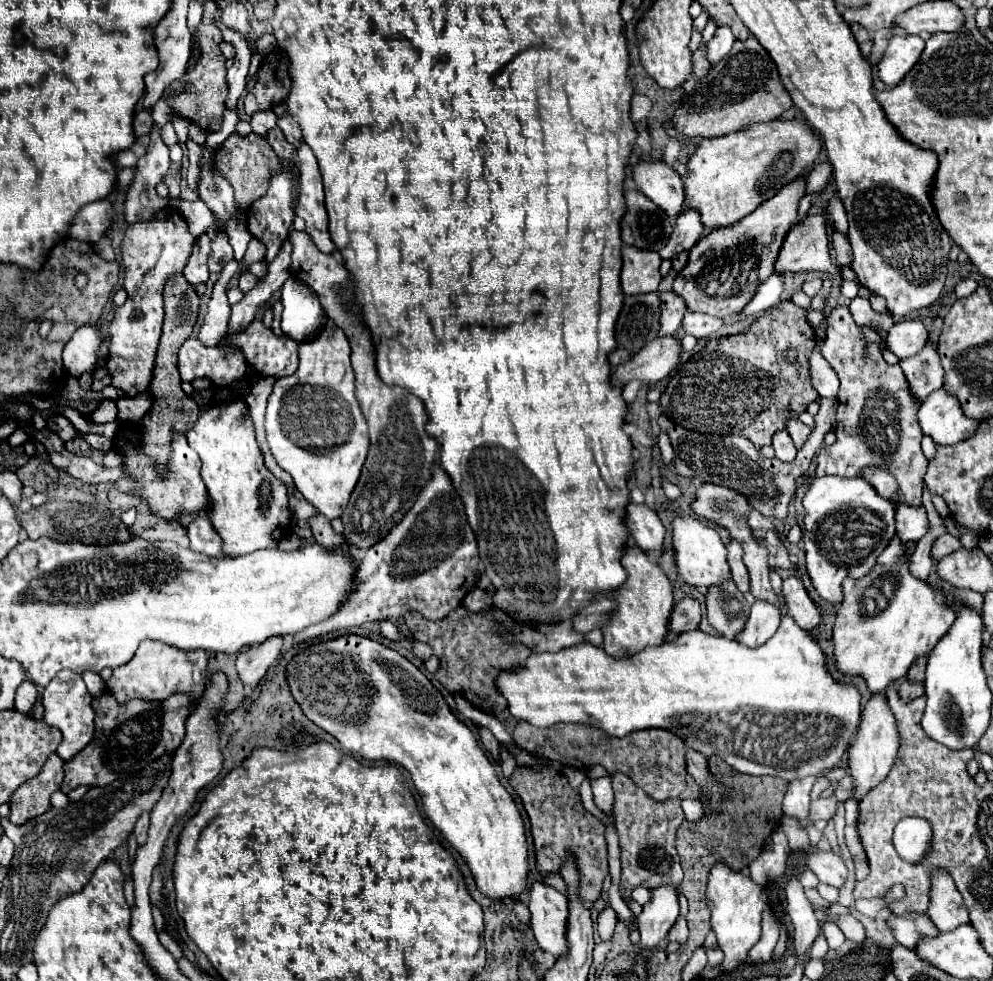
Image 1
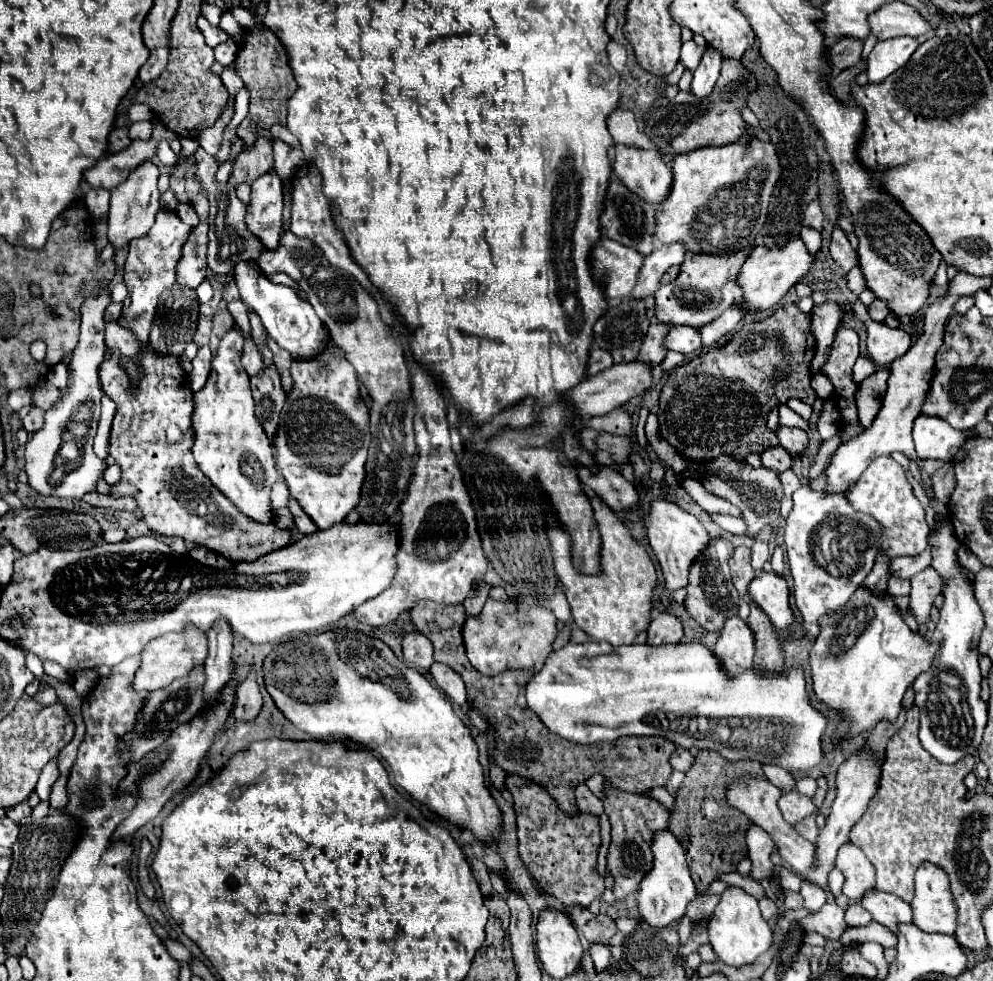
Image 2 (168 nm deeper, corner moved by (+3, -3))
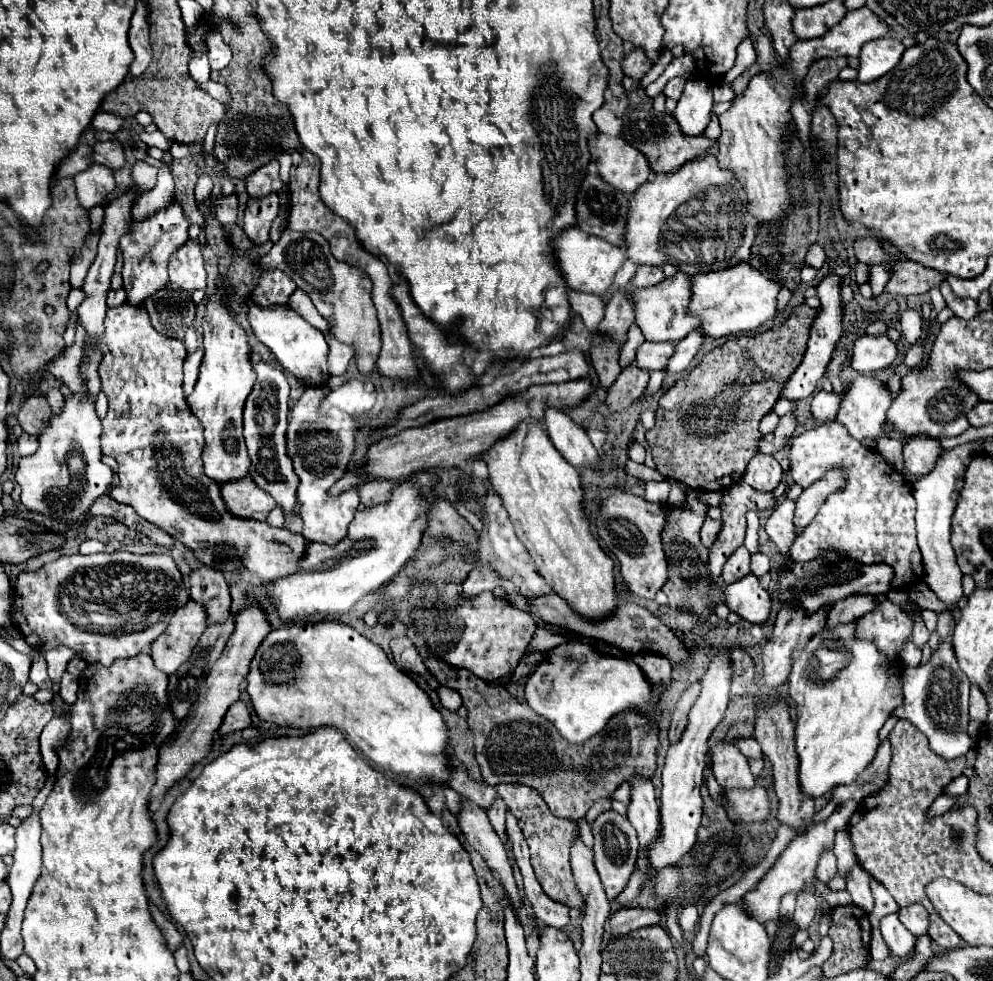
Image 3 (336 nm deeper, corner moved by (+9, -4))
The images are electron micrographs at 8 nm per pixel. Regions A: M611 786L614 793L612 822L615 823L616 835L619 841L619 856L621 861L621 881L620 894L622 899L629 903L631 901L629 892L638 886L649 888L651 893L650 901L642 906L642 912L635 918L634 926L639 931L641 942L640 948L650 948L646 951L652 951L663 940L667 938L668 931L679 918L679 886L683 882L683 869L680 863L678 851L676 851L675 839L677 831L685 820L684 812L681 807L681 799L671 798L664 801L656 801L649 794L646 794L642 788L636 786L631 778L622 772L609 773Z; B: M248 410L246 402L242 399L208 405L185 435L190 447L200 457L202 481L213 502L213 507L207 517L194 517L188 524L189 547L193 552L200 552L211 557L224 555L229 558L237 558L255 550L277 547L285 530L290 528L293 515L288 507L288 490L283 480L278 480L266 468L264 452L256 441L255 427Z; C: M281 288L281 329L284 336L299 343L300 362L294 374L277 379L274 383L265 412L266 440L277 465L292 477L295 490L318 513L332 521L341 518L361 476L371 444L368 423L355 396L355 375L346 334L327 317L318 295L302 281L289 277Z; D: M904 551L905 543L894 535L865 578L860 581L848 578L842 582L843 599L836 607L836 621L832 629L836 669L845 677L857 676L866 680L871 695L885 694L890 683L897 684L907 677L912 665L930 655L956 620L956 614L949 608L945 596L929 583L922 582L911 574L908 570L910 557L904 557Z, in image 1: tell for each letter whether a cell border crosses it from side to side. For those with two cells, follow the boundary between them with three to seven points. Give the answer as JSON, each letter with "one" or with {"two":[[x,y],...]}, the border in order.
{"A":{"two":[[677,888],[664,884],[650,889]]},"B":{"two":[[208,516],[215,531],[221,538],[223,554]]},"C":{"two":[[329,319],[316,335],[299,343]]},"D":"one"}

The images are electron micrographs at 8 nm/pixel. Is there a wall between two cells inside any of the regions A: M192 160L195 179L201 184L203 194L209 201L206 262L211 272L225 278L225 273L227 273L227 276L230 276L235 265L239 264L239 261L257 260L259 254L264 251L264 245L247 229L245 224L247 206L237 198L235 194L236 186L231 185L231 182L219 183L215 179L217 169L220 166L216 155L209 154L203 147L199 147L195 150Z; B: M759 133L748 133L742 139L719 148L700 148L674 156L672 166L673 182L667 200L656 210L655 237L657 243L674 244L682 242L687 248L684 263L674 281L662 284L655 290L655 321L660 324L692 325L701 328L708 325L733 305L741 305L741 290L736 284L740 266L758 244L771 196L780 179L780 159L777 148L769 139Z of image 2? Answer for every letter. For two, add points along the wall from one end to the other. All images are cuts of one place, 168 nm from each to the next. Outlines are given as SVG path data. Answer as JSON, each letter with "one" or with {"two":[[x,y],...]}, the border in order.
{"A":"one","B":{"two":[[751,248],[740,248],[736,251],[721,254],[690,251],[687,253]]}}

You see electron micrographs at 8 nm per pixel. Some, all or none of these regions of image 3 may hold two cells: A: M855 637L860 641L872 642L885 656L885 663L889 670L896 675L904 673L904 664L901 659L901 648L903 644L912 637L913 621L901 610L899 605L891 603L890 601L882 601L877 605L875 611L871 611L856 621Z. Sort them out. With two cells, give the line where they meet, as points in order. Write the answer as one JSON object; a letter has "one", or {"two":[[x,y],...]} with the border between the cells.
{"A":"one"}

